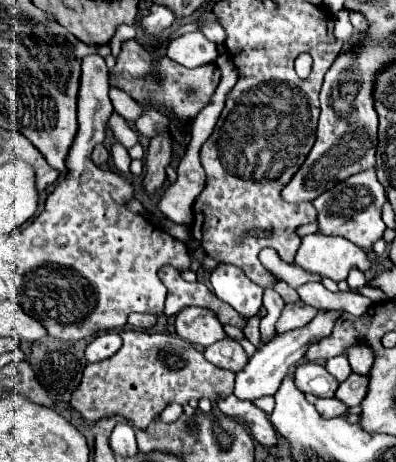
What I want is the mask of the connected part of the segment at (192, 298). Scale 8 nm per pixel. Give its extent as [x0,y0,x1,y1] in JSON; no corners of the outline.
[159,266,249,328]

